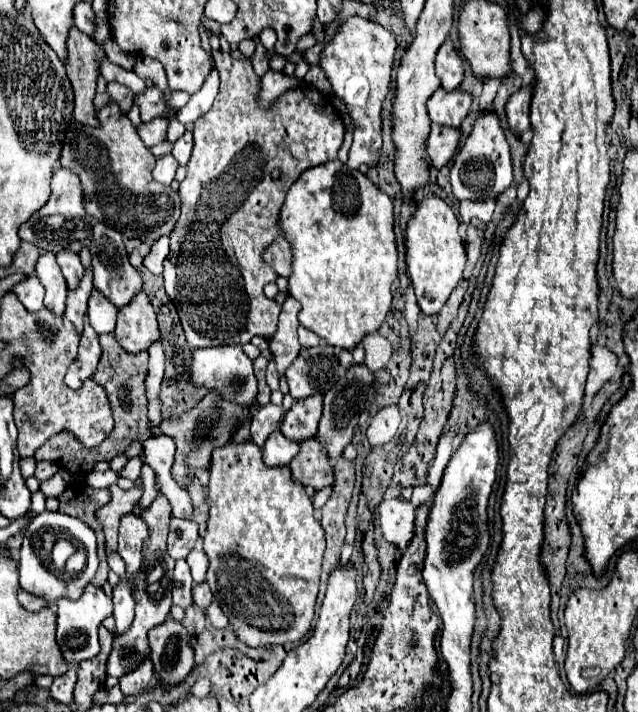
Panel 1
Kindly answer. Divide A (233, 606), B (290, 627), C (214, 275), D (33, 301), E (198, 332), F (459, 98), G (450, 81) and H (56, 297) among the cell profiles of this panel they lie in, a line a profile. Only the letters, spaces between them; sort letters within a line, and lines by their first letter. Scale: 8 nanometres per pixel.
A B
C E
D
F
G
H

